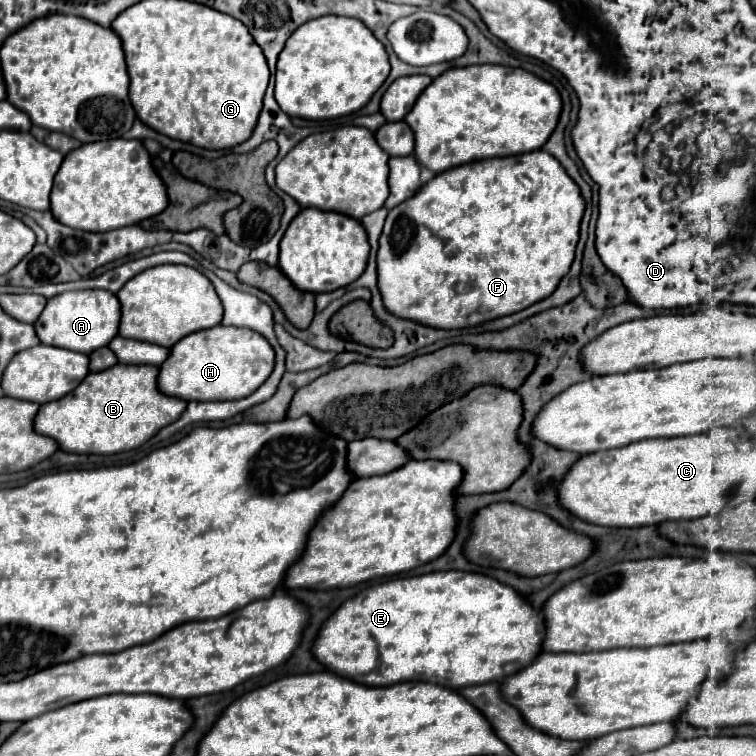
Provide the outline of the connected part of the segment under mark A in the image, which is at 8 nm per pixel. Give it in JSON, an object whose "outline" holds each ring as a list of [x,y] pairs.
{"outline":[[[72,290],[50,298],[44,312],[38,316],[34,328],[42,344],[90,354],[96,348],[110,344],[110,338],[118,334],[118,322],[120,322],[120,302],[116,294],[108,290]]]}

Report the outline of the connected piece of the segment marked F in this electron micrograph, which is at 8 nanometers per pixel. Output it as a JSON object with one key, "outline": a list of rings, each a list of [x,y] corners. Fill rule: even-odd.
{"outline":[[[534,150],[534,152],[506,156],[506,158],[488,158],[482,162],[464,164],[464,166],[446,170],[442,174],[436,174],[428,184],[422,186],[422,190],[418,190],[418,194],[414,194],[414,198],[408,198],[406,202],[394,206],[388,212],[384,230],[380,234],[380,248],[376,254],[378,290],[382,290],[382,302],[386,302],[386,310],[390,310],[390,314],[398,314],[398,318],[410,318],[412,322],[422,322],[422,326],[442,328],[442,330],[478,326],[488,320],[520,312],[540,302],[542,298],[550,296],[556,290],[562,276],[570,270],[570,264],[574,260],[576,242],[578,242],[582,214],[584,214],[584,200],[580,196],[580,188],[566,174],[562,164],[544,150]]]}

